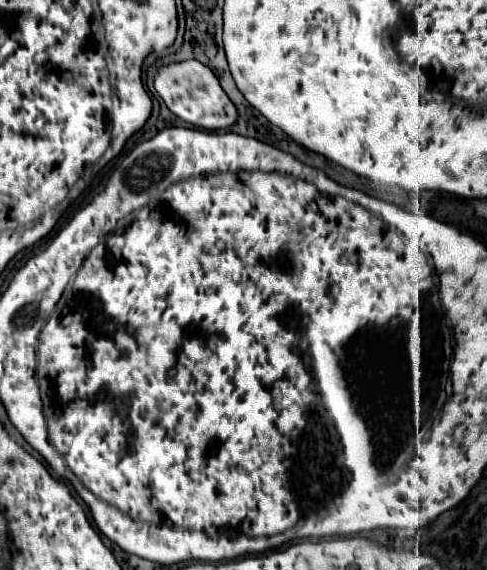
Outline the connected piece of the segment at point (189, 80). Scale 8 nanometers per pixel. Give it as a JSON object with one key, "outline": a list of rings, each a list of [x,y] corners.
{"outline":[[[186,60],[162,68],[154,78],[154,86],[160,98],[166,102],[166,106],[178,118],[190,122],[192,126],[222,130],[222,128],[230,128],[238,120],[238,110],[234,102],[228,98],[228,94],[222,90],[214,72],[198,60]]]}

